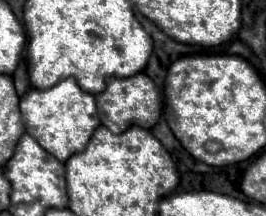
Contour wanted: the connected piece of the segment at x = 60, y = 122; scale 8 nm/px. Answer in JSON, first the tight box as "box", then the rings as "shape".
{"box":[21,76,99,162],"shape":[[[67,76],[53,88],[35,88],[31,84],[29,92],[21,98],[21,114],[25,122],[25,132],[33,136],[47,152],[57,160],[65,162],[69,156],[83,152],[93,130],[99,126],[99,114],[95,106],[95,96],[81,90],[73,76]]]}

